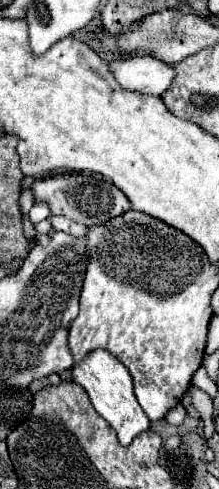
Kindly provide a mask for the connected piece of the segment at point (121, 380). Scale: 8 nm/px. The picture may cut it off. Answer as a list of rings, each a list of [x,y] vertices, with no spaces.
[[[95,349],[95,351],[87,353],[83,357],[83,361],[75,363],[71,371],[73,371],[73,381],[79,383],[87,391],[95,411],[117,431],[121,445],[129,445],[135,435],[149,429],[149,419],[143,413],[143,409],[139,407],[135,393],[133,393],[131,375],[129,375],[127,367],[115,355],[111,355],[105,349]]]

